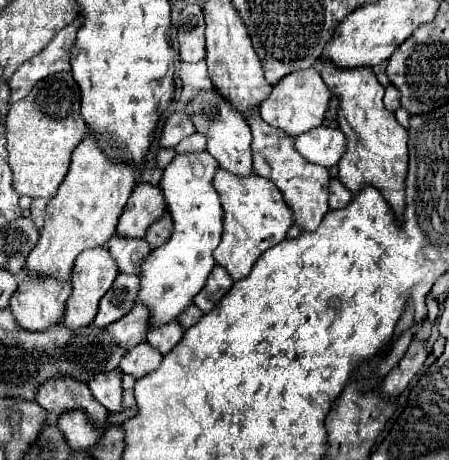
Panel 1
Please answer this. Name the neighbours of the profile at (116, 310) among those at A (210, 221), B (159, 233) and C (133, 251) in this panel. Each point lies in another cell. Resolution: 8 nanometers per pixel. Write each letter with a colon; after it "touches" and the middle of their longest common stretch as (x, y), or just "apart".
A: touches (138, 290)
B: apart
C: touches (129, 273)

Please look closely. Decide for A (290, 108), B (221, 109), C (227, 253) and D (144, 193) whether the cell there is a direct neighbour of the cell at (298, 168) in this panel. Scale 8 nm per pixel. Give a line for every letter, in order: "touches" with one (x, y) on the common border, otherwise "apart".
A: touches (274, 126)
B: touches (250, 144)
C: touches (281, 193)
D: apart

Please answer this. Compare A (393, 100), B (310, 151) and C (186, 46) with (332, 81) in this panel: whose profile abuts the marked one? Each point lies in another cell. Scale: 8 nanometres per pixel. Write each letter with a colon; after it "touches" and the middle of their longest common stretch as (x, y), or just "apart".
A: touches (383, 103)
B: touches (346, 144)
C: apart

